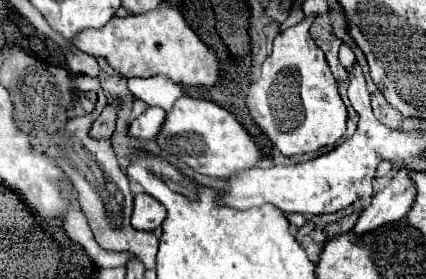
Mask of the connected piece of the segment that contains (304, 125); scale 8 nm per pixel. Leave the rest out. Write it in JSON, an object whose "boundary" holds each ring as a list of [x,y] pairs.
{"boundary":[[[304,19],[302,23],[286,29],[274,39],[274,49],[262,65],[262,77],[256,81],[256,87],[250,87],[248,91],[248,111],[252,119],[262,127],[262,131],[286,157],[314,153],[324,145],[334,145],[346,133],[348,109],[338,93],[338,83],[330,73],[324,51],[310,41],[308,29],[312,21],[314,19]]]}

